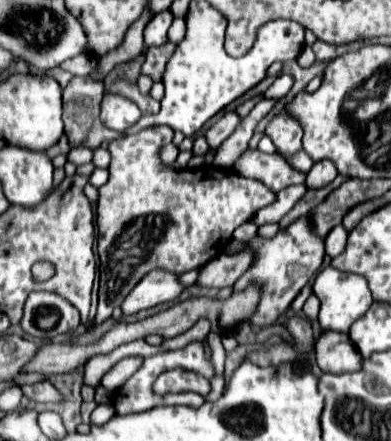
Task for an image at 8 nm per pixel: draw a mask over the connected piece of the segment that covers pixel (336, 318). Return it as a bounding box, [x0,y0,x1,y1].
[312,266,374,334]

